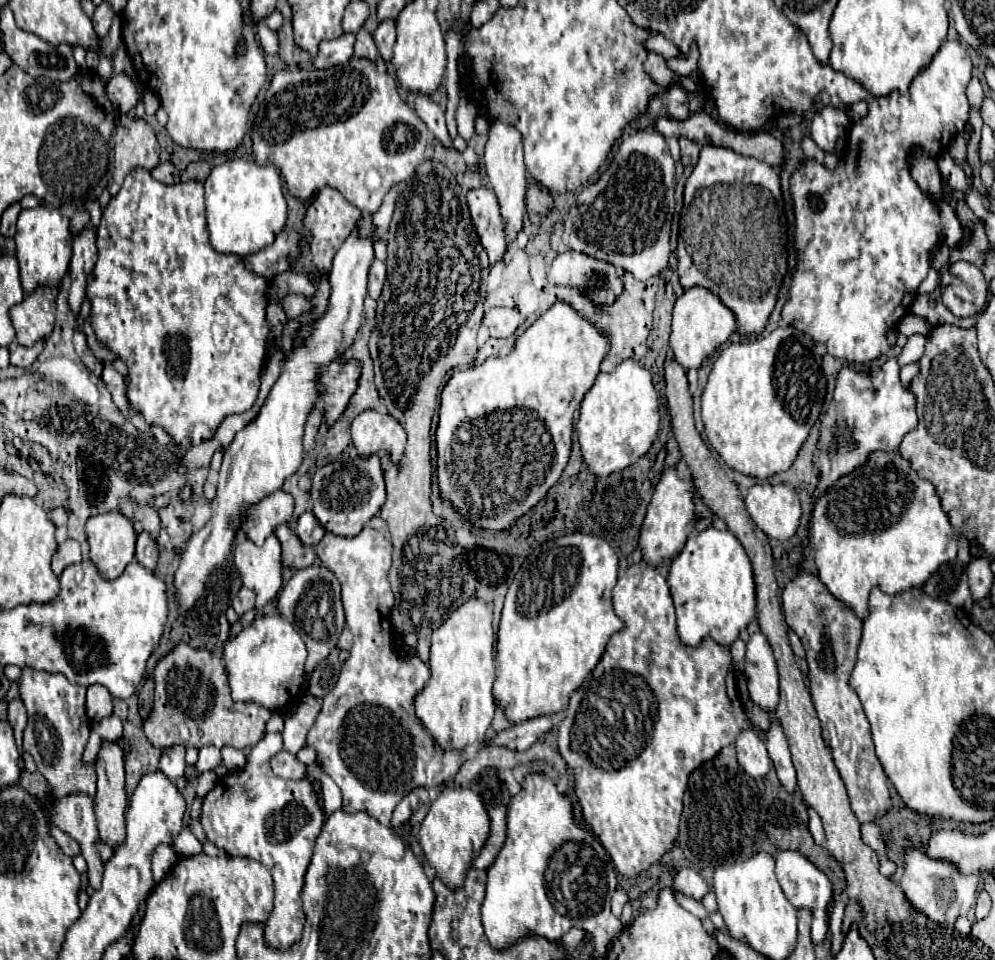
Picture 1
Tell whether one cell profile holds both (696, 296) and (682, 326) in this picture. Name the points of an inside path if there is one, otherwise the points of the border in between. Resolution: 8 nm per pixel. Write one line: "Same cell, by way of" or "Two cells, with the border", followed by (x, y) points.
Same cell, by way of (684, 317)

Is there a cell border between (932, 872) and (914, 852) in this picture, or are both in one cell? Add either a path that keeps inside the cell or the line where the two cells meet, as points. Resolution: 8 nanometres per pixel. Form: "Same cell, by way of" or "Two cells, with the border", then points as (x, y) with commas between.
Same cell, by way of (920, 864)

